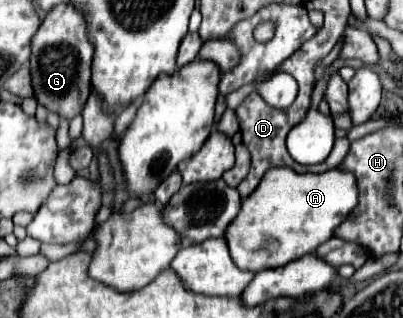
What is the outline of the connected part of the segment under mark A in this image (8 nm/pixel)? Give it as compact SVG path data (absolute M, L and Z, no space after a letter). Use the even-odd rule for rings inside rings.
M273 167L265 173L251 197L243 199L243 207L235 223L225 231L225 239L233 261L247 271L275 269L295 261L335 235L335 229L359 203L359 187L355 175L343 169L325 173L295 173L291 167Z

